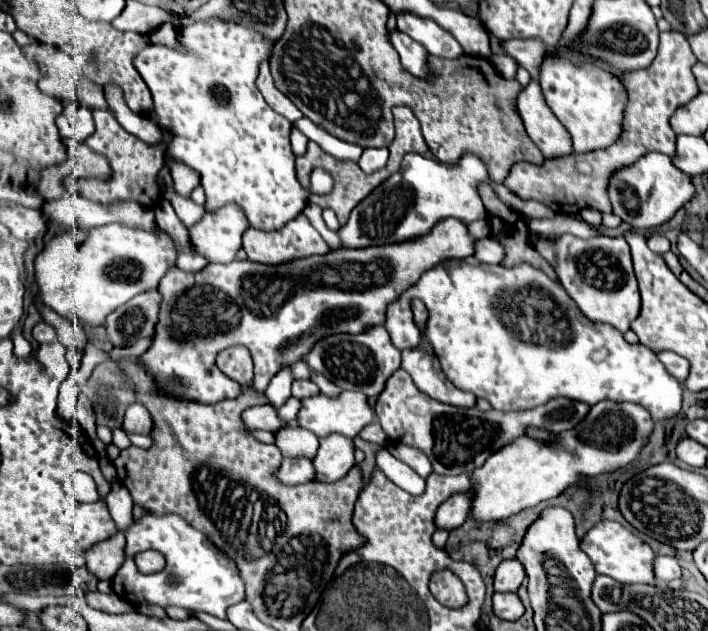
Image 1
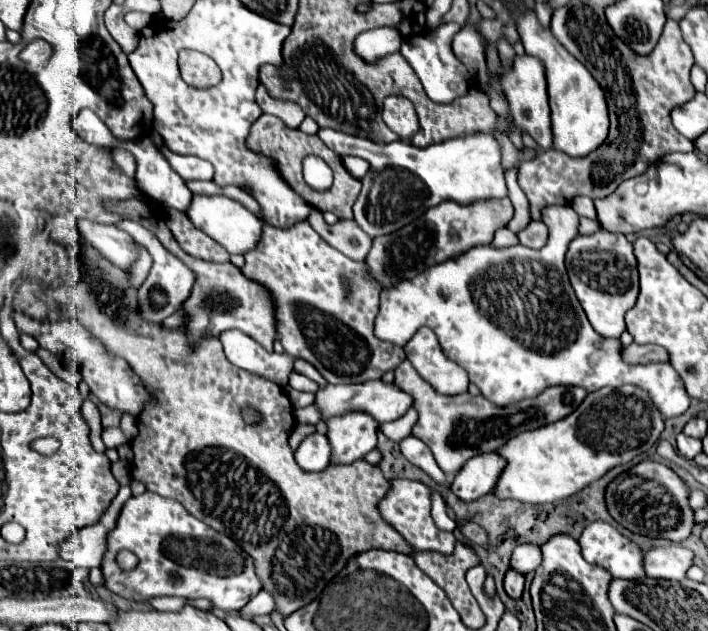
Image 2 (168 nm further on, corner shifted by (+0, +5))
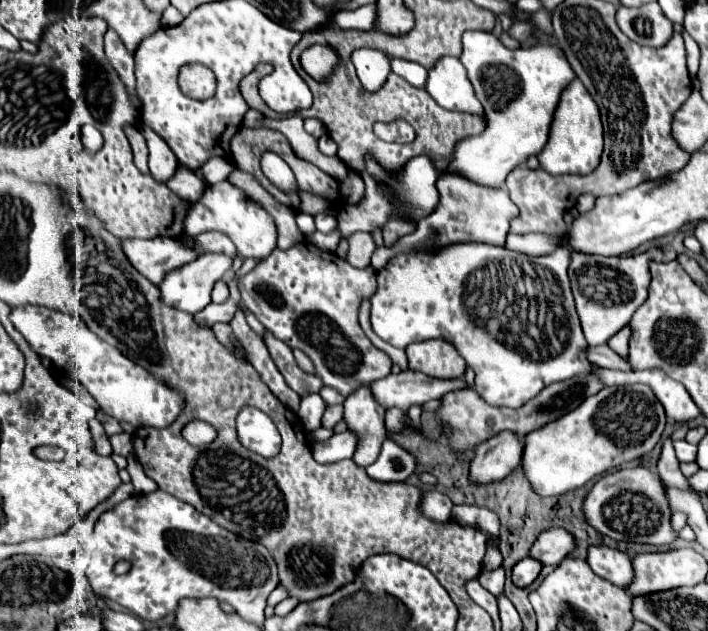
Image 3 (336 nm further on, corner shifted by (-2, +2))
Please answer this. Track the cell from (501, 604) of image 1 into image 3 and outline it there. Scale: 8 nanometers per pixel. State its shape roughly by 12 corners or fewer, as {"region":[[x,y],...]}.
{"region":[[525,557],[515,565],[511,579],[527,587],[537,579],[541,563]]}

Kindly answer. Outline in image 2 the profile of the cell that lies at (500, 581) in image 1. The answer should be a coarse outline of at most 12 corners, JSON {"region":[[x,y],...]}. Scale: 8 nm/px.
{"region":[[539,544],[517,546],[511,568],[527,574],[541,564]]}

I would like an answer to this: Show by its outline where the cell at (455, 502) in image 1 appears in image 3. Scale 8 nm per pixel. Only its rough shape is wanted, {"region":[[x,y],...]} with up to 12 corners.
{"region":[[497,433],[475,449],[471,483],[501,481],[521,463],[515,433]]}

